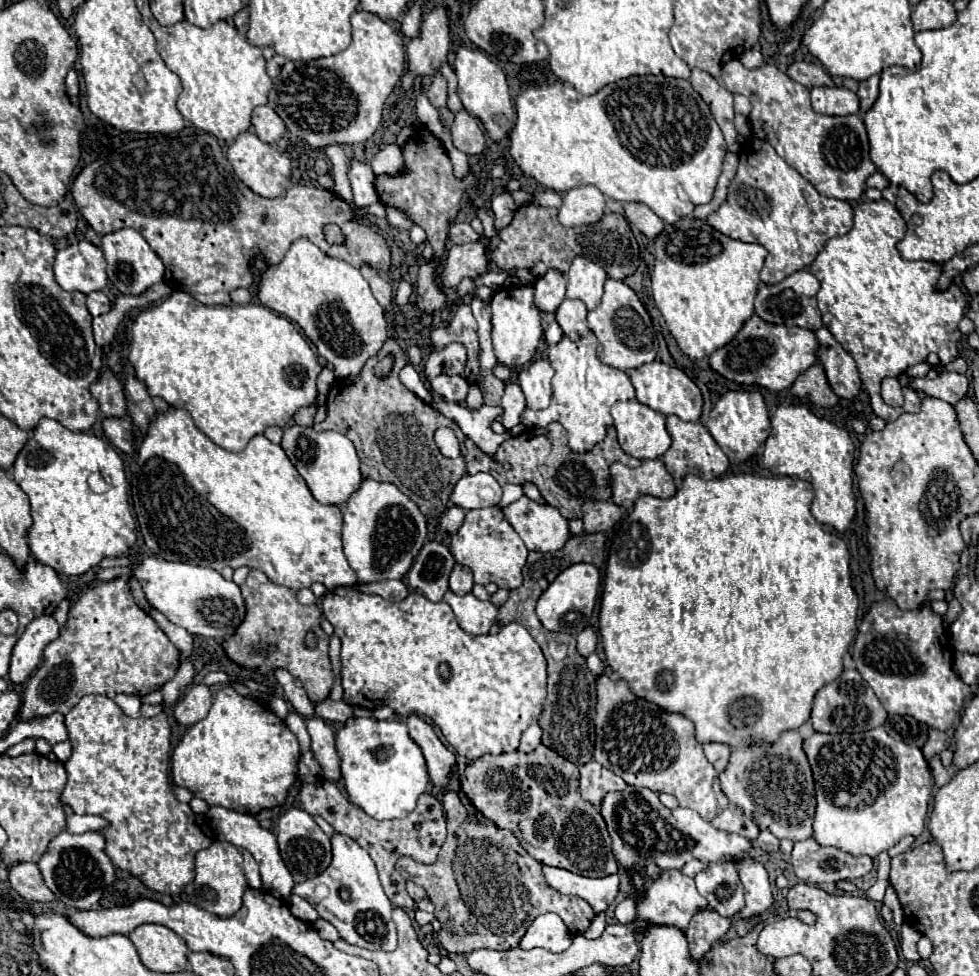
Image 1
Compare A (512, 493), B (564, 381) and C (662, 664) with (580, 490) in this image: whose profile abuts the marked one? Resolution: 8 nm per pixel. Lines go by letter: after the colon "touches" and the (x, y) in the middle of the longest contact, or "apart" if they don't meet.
A: touches (512, 483)
B: touches (567, 435)
C: apart

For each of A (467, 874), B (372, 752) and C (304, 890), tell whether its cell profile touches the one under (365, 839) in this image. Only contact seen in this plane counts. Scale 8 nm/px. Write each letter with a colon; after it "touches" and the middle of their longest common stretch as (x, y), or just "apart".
A: touches (439, 852)
B: touches (377, 818)
C: touches (372, 860)

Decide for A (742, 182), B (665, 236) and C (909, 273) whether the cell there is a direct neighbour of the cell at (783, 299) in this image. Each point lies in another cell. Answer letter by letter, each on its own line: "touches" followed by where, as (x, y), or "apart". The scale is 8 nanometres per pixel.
A: touches (785, 276)
B: touches (754, 298)
C: touches (816, 294)

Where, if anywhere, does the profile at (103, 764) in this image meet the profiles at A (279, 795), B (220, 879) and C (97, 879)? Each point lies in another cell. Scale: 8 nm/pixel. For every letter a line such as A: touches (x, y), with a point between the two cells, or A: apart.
A: touches (169, 769)
B: touches (194, 858)
C: touches (105, 852)

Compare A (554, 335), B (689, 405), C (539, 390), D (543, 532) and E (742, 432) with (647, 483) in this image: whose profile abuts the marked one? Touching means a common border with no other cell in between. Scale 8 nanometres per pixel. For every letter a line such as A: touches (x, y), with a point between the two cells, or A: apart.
A: apart
B: apart
C: apart
D: apart
E: apart

